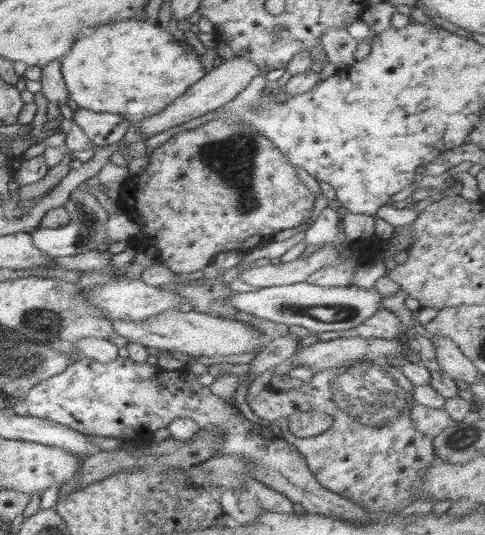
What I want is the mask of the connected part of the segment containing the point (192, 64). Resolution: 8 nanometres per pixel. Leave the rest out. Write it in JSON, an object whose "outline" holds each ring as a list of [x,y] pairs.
{"outline":[[[115,20],[101,28],[79,34],[69,56],[61,58],[61,73],[68,96],[79,107],[100,113],[118,114],[133,124],[159,114],[178,96],[205,76],[202,62],[192,46],[169,36],[155,21]]]}

